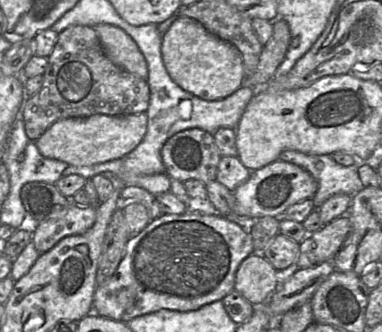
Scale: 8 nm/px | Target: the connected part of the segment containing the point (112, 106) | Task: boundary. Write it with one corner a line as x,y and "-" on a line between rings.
70,26
59,33
57,42
48,57
41,89
24,102
22,118
25,132
31,142
36,141
54,123
65,119
82,119
93,115
121,116
144,113
150,102
150,88
146,80
115,65
106,55
94,30
89,26

